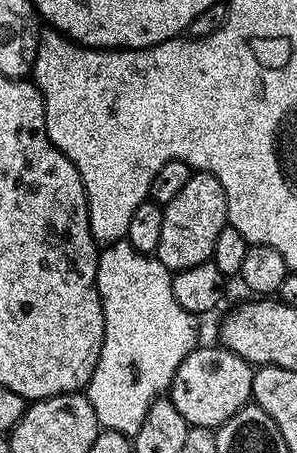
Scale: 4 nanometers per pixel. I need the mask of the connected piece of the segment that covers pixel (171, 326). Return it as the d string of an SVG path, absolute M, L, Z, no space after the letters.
M127 241L109 243L99 252L96 261L96 288L104 314L104 340L98 365L86 388L86 398L94 409L96 419L105 431L117 431L134 437L150 413L150 405L171 388L178 365L186 361L188 354L196 350L197 316L191 315L178 301L174 301L173 272L168 270L155 254L144 255Z

